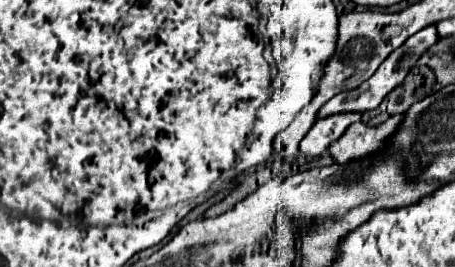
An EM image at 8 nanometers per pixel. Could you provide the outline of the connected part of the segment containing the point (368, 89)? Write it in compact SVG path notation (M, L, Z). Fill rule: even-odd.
M430 25L430 27L424 27L422 31L414 33L402 47L398 47L394 53L390 53L390 57L378 67L378 71L374 73L374 77L370 77L370 81L364 81L358 89L352 89L352 91L346 91L346 93L338 93L334 95L326 105L322 105L322 109L318 111L318 119L324 119L324 117L330 117L330 115L336 115L336 113L350 113L350 111L370 111L370 109L376 109L382 99L396 87L404 81L406 73L410 71L410 67L418 61L418 57L438 41L438 33L436 33L436 27Z

